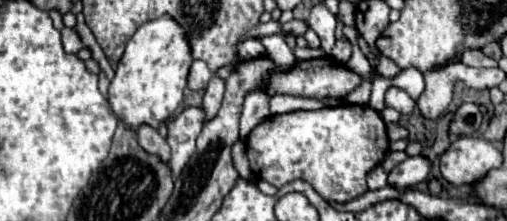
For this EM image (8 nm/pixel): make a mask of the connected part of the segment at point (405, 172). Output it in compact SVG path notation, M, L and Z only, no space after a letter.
M416 155L396 165L388 175L388 183L394 183L394 187L398 189L408 189L416 183L422 183L428 177L428 173L430 173L430 159L424 155Z

